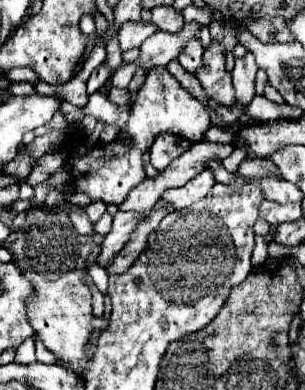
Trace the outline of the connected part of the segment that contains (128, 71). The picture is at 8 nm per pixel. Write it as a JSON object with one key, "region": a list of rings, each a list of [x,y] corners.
{"region":[[[129,63],[128,66],[122,66],[118,71],[116,70],[113,76],[111,77],[111,84],[110,86],[116,88],[127,88],[128,84],[134,75],[136,70],[135,63]]]}

